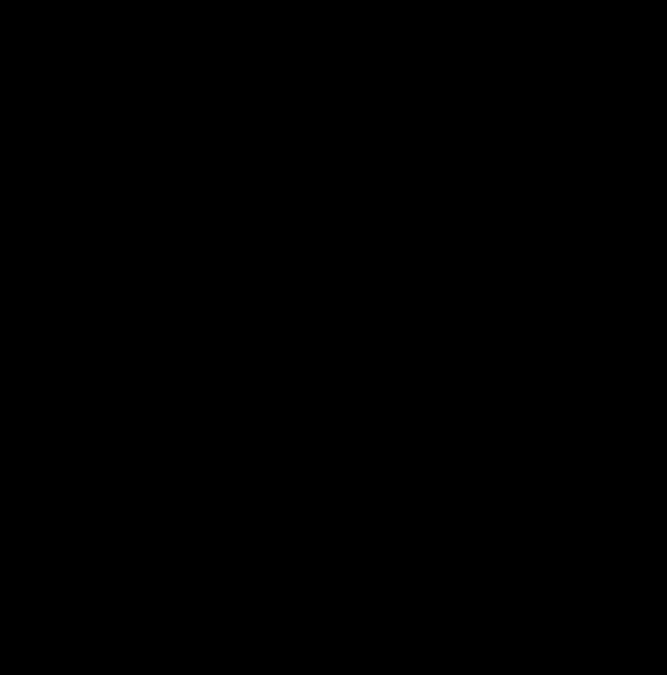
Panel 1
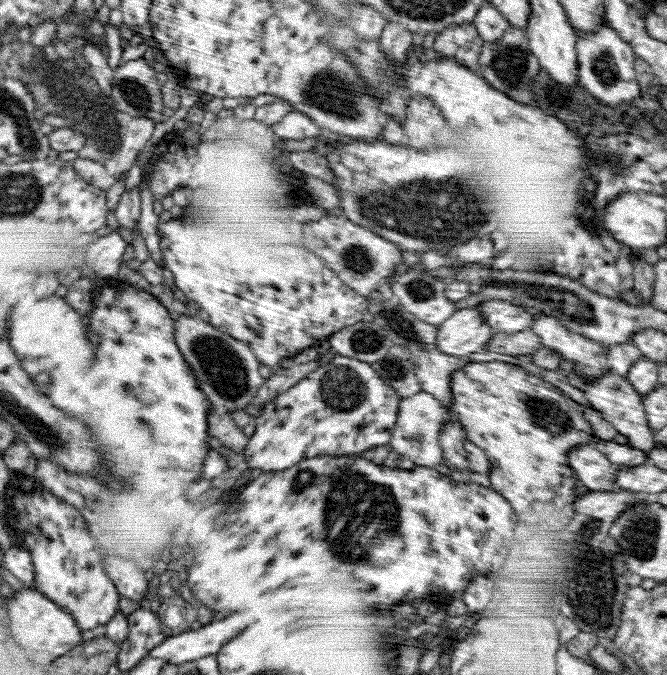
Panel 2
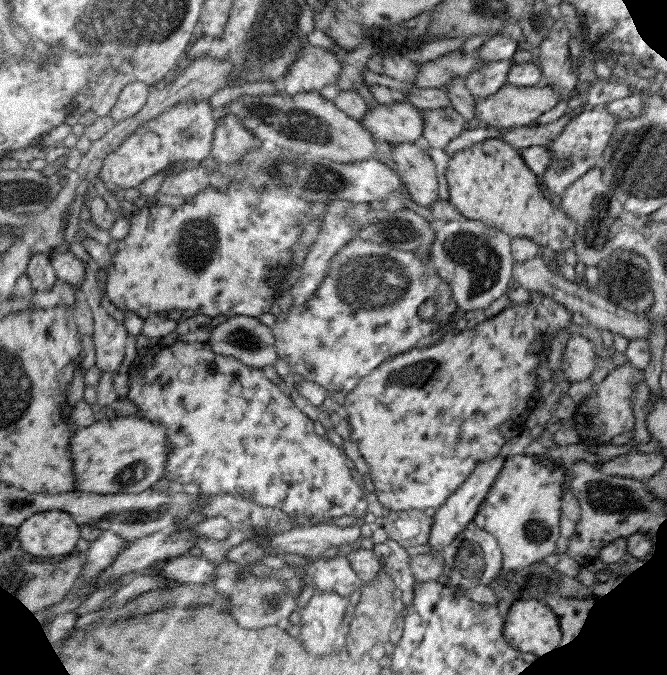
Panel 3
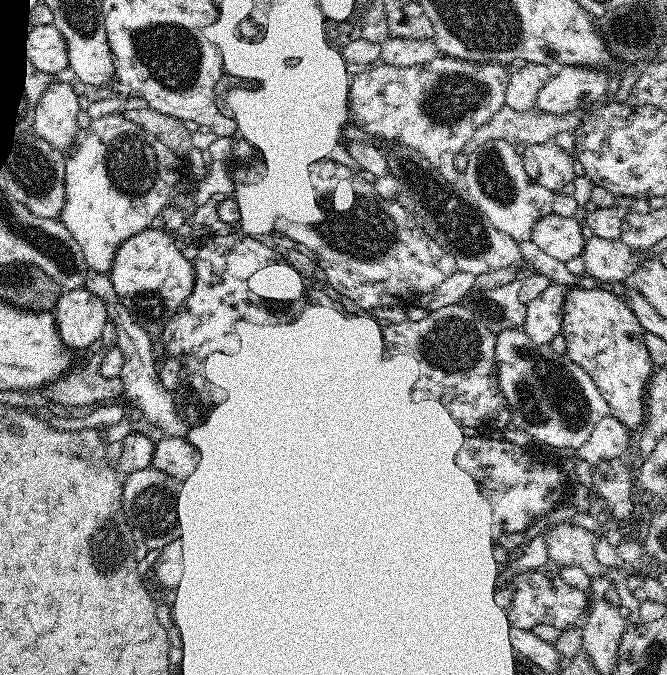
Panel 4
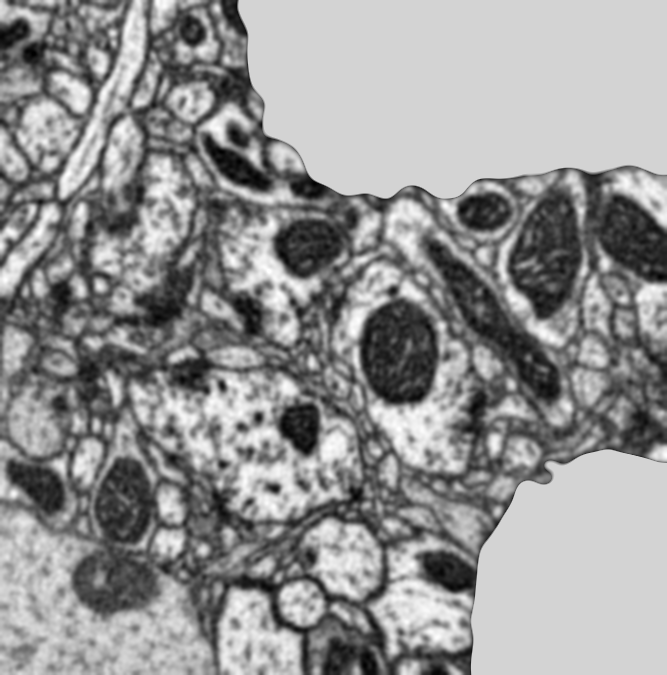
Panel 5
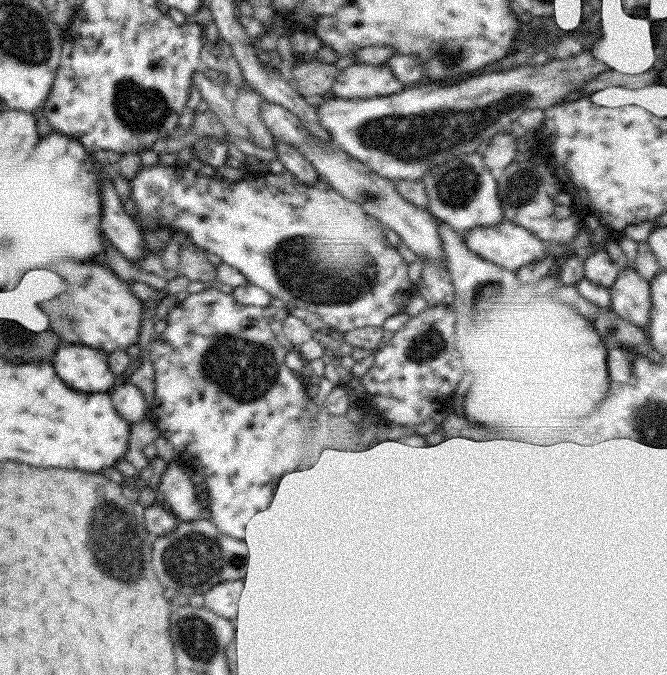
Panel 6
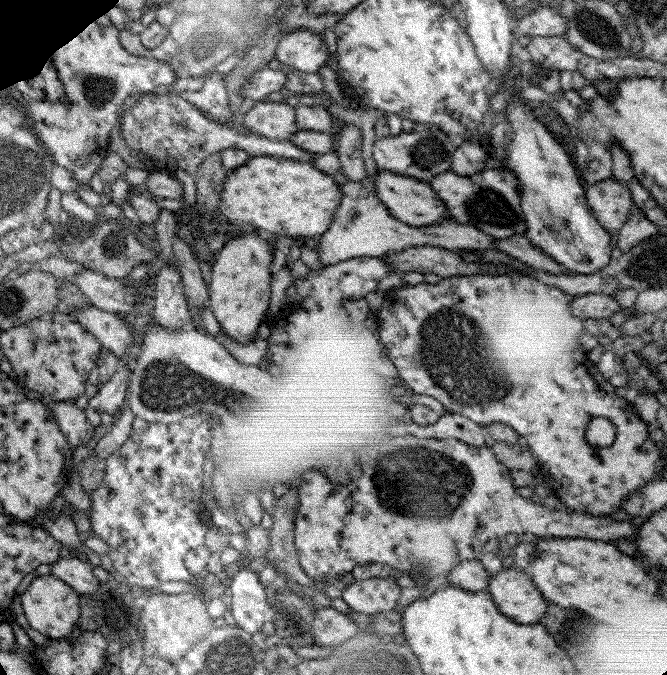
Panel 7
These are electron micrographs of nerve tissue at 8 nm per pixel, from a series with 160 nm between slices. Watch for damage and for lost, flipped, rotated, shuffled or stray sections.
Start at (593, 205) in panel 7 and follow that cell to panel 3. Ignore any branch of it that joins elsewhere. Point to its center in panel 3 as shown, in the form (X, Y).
(133, 98)

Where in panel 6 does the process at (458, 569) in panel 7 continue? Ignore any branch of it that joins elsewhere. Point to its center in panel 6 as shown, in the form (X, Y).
(126, 400)

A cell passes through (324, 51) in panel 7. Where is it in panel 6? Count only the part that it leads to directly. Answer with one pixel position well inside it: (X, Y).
(665, 245)

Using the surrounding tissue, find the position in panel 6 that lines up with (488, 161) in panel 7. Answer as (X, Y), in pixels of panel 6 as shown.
(480, 143)

